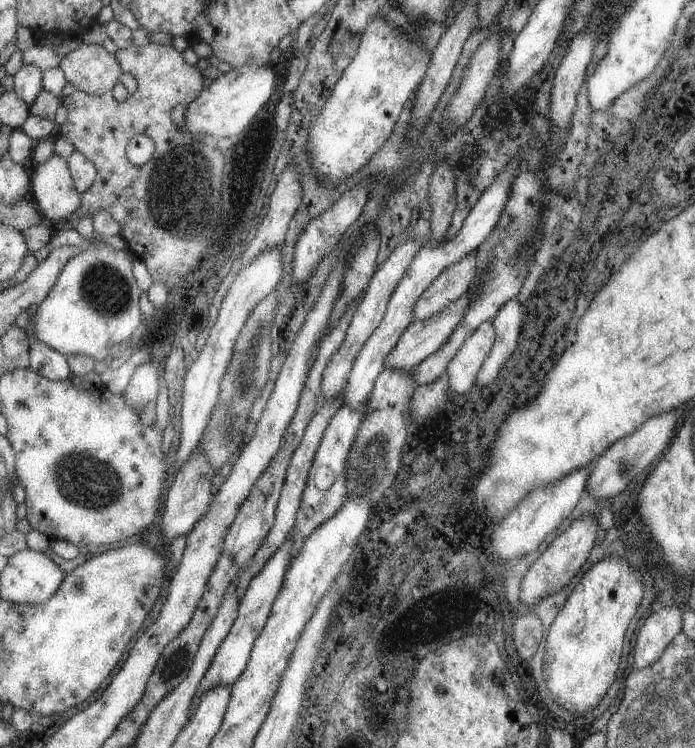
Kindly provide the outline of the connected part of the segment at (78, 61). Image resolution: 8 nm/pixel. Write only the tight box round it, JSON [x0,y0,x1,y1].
[59,43,123,94]

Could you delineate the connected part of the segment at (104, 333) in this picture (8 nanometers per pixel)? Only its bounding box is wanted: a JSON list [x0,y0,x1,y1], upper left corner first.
[34,245,142,361]

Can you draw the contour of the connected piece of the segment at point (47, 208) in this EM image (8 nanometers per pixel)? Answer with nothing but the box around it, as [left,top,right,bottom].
[31,154,82,227]

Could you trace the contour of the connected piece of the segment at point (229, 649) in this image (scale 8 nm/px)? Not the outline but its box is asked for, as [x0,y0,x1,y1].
[191,537,292,714]

